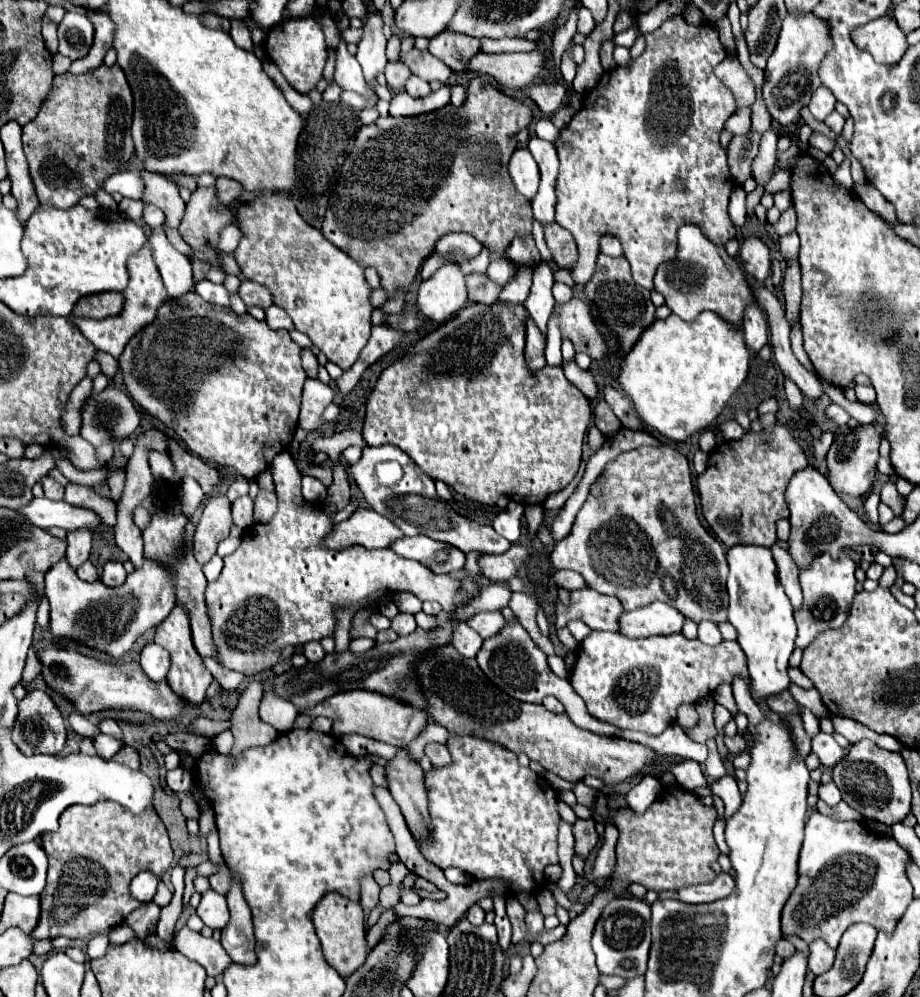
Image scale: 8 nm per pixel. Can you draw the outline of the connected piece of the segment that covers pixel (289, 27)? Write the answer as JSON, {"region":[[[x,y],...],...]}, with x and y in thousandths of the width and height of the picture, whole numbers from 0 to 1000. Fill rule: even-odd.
{"region":[[[335,15],[328,19],[309,19],[300,27],[291,29],[287,51],[289,51],[289,57],[307,71],[307,75],[324,93],[335,93],[350,79],[357,47],[354,47],[350,25],[341,15]]]}

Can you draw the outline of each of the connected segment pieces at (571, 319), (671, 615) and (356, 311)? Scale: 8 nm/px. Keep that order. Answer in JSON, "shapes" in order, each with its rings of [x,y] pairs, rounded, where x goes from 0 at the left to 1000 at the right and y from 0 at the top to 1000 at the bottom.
{"shapes":[[[[620,300],[617,304],[604,308],[604,318],[609,322],[611,338],[624,344],[628,354],[639,354],[643,360],[654,360],[659,346],[652,338],[640,306],[630,300]]],[[[711,603],[709,607],[680,613],[674,619],[674,633],[683,639],[711,639],[739,635],[746,619],[726,605]]],[[[287,194],[285,198],[272,202],[270,206],[263,206],[259,210],[259,226],[265,234],[259,250],[254,252],[254,260],[259,262],[263,274],[267,280],[278,282],[283,286],[289,286],[296,296],[298,304],[317,318],[324,332],[333,334],[337,342],[357,358],[357,362],[365,364],[374,372],[385,366],[391,352],[400,344],[402,338],[402,318],[404,318],[404,288],[400,286],[396,278],[396,268],[391,268],[383,258],[378,258],[374,252],[363,248],[348,230],[335,226],[322,212],[322,206],[317,200],[304,194]]]]}

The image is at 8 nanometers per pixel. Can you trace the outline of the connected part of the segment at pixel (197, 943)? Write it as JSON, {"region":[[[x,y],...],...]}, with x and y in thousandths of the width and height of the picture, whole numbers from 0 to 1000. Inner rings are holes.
{"region":[[[200,930],[200,932],[196,932],[191,936],[189,946],[191,946],[191,952],[198,958],[202,958],[209,964],[217,966],[228,980],[239,978],[252,966],[250,960],[248,960],[248,956],[239,948],[239,944],[235,944],[230,940],[226,942],[220,936],[207,934],[204,930]]]}

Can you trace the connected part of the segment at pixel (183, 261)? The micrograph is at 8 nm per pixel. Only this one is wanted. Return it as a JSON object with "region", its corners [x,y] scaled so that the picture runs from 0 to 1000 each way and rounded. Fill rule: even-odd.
{"region":[[[167,228],[161,246],[165,252],[165,260],[174,272],[183,298],[196,298],[209,290],[209,268],[207,260],[200,258],[189,246],[183,242],[178,228]]]}

